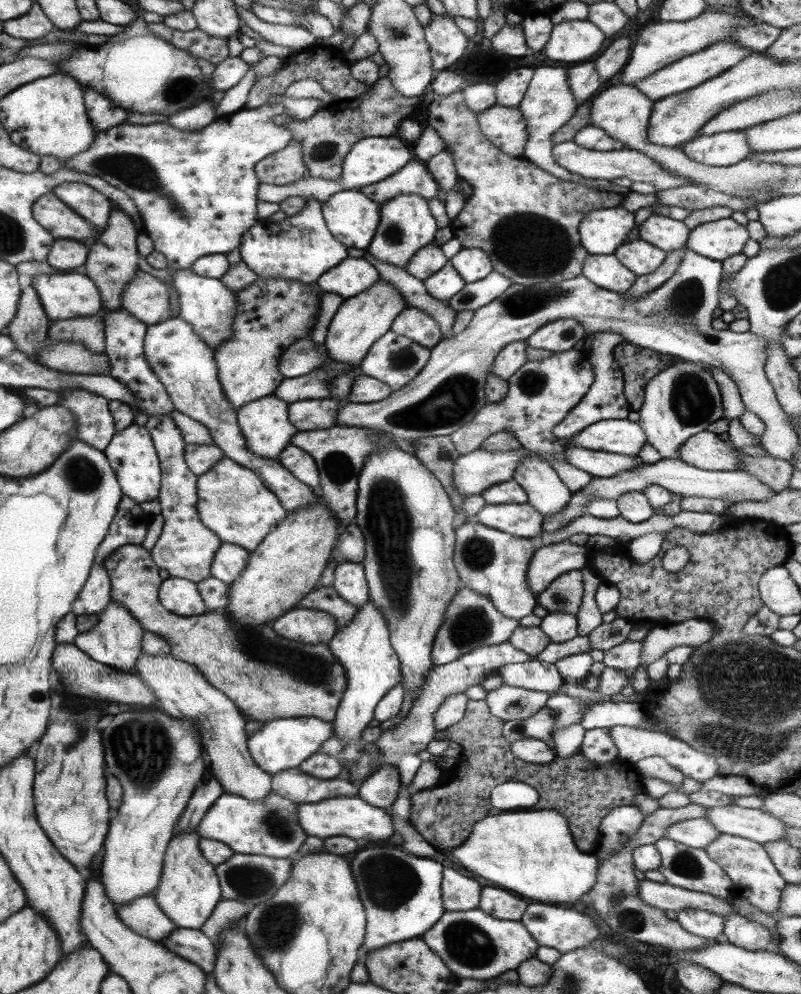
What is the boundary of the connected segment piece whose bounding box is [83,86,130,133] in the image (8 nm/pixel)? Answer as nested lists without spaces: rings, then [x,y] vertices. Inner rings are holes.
[[[83,87],[85,92],[86,114],[90,117],[90,123],[94,125],[96,132],[104,132],[109,128],[127,122],[128,110],[114,105],[114,101],[106,98],[104,93],[94,91],[92,87]]]

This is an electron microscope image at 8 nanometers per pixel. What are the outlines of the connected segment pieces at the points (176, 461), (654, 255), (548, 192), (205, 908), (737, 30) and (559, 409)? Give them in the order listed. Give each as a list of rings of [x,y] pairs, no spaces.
[[[170,414],[156,415],[148,419],[145,427],[152,437],[162,470],[158,501],[165,520],[162,533],[151,550],[151,556],[156,566],[167,570],[170,577],[185,578],[198,583],[210,577],[214,554],[223,542],[200,520],[197,508],[197,477],[184,461],[184,450],[187,444],[174,419]]]
[[[642,240],[622,244],[616,252],[616,259],[637,278],[656,271],[666,259],[667,252]]]
[[[462,90],[448,96],[432,100],[428,108],[428,125],[436,129],[442,137],[444,150],[454,157],[456,173],[460,180],[472,187],[463,210],[451,222],[455,238],[461,241],[463,249],[480,248],[484,250],[493,265],[493,271],[506,276],[513,284],[537,285],[542,282],[562,282],[577,278],[583,272],[588,254],[582,247],[578,233],[581,221],[594,210],[607,207],[621,207],[625,194],[614,191],[596,191],[592,188],[550,176],[548,172],[522,157],[514,158],[504,154],[480,130],[477,114],[466,106]]]
[[[196,828],[176,834],[170,840],[164,857],[160,885],[153,897],[162,912],[180,929],[200,930],[216,904],[222,899],[220,880],[215,866],[210,864],[200,850],[200,834]]]
[[[707,7],[701,16],[684,22],[660,22],[642,30],[635,38],[630,58],[622,70],[621,83],[634,85],[636,81],[656,73],[656,71],[684,58],[704,50],[718,40],[732,40],[740,46],[746,46],[754,52],[764,53],[780,37],[782,29],[755,19],[754,17],[735,16],[726,12],[713,12]]]
[[[566,350],[542,360],[526,361],[507,381],[509,390],[500,402],[490,402],[478,410],[478,414],[462,428],[455,430],[450,438],[460,454],[480,449],[481,442],[491,434],[506,430],[514,433],[522,447],[548,457],[550,466],[557,472],[562,483],[572,492],[588,487],[593,477],[576,468],[568,461],[554,460],[552,453],[563,452],[566,440],[556,438],[553,430],[566,418],[590,390],[594,369],[588,361],[588,353],[582,350]]]

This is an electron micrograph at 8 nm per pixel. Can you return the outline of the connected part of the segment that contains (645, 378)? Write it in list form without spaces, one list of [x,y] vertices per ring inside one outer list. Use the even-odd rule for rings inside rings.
[[[625,341],[615,347],[614,358],[622,368],[624,394],[632,411],[642,408],[646,383],[678,361],[670,355],[655,353],[654,350],[639,348]]]

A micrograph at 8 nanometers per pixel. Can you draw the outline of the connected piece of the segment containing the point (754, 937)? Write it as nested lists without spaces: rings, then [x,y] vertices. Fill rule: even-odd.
[[[736,912],[724,917],[726,920],[724,921],[724,935],[728,942],[749,951],[771,949],[772,936],[762,924],[748,921],[746,917]]]

